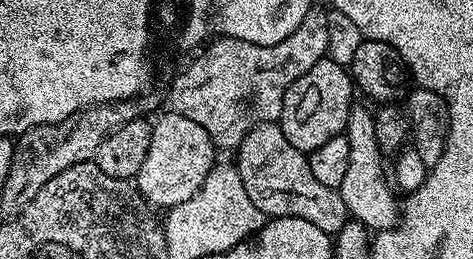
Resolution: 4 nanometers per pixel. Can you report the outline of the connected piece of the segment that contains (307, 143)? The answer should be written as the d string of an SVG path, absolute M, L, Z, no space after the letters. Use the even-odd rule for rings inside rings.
M325 55L306 75L298 75L282 99L279 127L290 144L298 147L305 155L312 153L322 143L341 136L348 126L348 116L354 104L354 82L345 66L334 63Z

